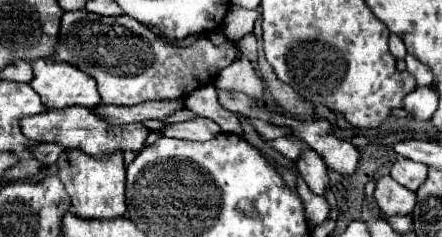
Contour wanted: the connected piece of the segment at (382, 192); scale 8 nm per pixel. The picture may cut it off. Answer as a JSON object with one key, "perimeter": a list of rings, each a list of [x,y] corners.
{"perimeter":[[[381,177],[375,185],[375,193],[373,193],[379,209],[389,217],[389,215],[405,215],[411,213],[417,197],[413,191],[407,191],[403,185],[395,183],[395,179],[391,177]]]}

